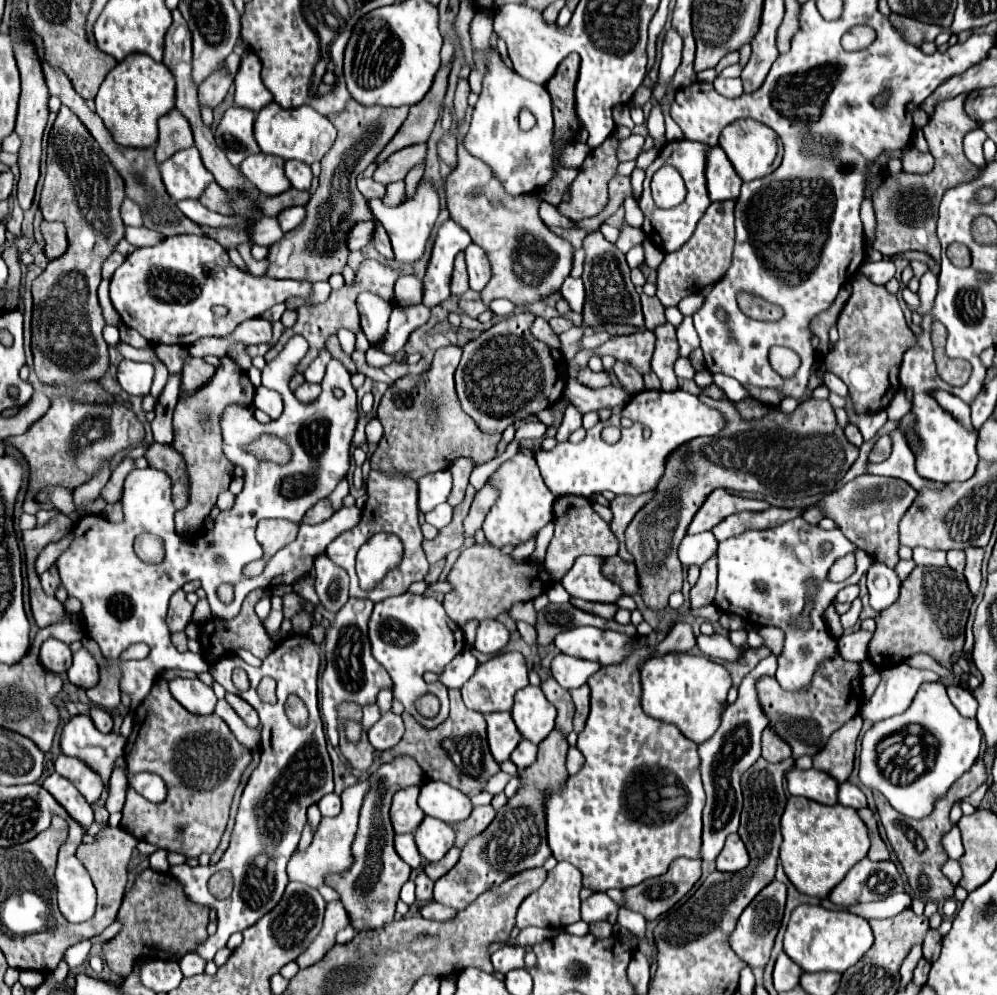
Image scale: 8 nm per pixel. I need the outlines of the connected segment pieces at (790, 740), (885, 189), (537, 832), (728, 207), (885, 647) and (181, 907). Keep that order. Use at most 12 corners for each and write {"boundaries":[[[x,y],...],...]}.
{"boundaries":[[[839,652],[807,690],[757,692],[793,758],[815,756],[861,708],[861,666]],[[968,94],[923,128],[935,168],[901,172],[873,194],[883,256],[941,256],[937,204],[981,168],[963,151]],[[553,730],[523,788],[435,882],[463,910],[551,856],[541,796],[567,780],[569,744]],[[735,200],[713,202],[657,268],[657,298],[677,306],[733,260]],[[917,566],[879,616],[869,662],[925,652],[951,668],[973,594],[949,566]],[[169,872],[125,894],[103,962],[179,962],[207,938],[209,906]]]}

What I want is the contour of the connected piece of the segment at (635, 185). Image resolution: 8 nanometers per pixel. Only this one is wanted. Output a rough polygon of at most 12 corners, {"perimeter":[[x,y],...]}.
{"perimeter":[[635,168],[631,174],[634,198],[639,201],[645,171]]}

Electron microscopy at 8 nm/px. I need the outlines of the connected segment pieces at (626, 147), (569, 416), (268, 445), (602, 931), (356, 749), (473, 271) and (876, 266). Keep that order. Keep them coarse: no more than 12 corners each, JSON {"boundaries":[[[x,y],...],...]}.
{"boundaries":[[[643,136],[619,140],[617,160],[635,160],[643,148]],[[575,406],[565,410],[555,438],[565,442],[581,428],[581,414]],[[273,436],[249,446],[259,458],[285,464],[291,450]],[[591,922],[591,934],[597,938],[609,938],[613,926],[609,922]],[[365,730],[359,742],[341,732],[339,750],[353,768],[367,770],[375,748]],[[475,244],[465,250],[469,286],[481,292],[491,278],[491,264]],[[891,260],[861,264],[859,272],[873,284],[887,284],[895,276]]]}

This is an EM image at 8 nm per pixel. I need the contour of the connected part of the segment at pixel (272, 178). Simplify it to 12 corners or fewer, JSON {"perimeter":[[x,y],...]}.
{"perimeter":[[269,154],[243,160],[239,170],[265,196],[291,188],[285,160]]}

